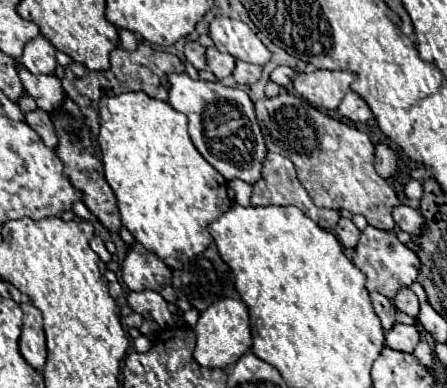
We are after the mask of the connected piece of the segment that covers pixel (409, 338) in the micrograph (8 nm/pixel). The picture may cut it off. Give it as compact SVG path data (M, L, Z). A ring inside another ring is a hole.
M395 323L393 329L387 331L387 335L385 335L385 345L395 351L413 353L417 343L419 343L419 331L415 329L415 325Z

